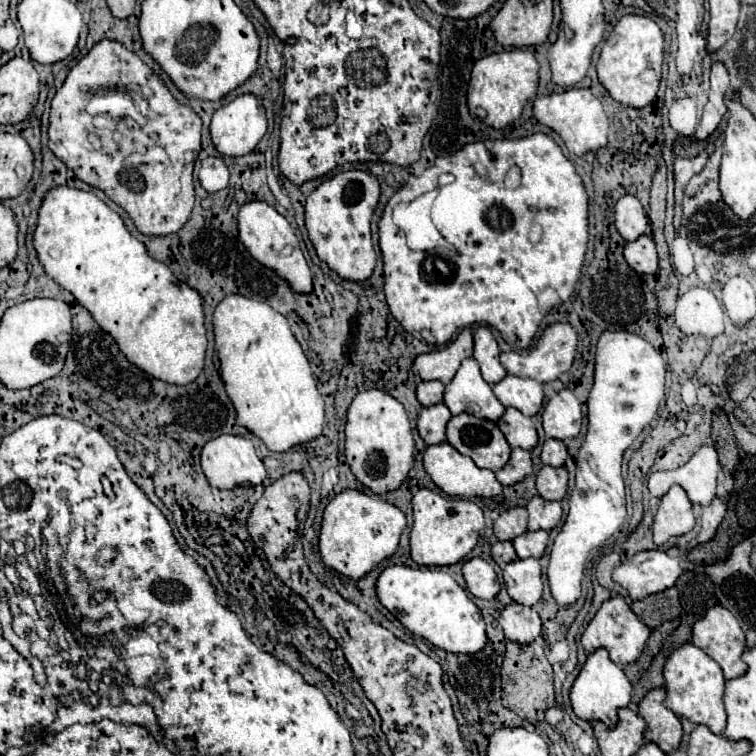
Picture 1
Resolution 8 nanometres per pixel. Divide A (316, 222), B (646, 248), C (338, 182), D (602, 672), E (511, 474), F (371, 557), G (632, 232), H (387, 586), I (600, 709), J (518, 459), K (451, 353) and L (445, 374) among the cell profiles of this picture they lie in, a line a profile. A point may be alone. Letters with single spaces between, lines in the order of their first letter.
A C
B
D I
E J
F
G
H
K L

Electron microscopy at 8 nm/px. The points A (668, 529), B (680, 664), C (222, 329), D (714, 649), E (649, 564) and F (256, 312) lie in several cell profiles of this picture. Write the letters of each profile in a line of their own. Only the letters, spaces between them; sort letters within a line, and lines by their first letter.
A
B
C F
D
E

